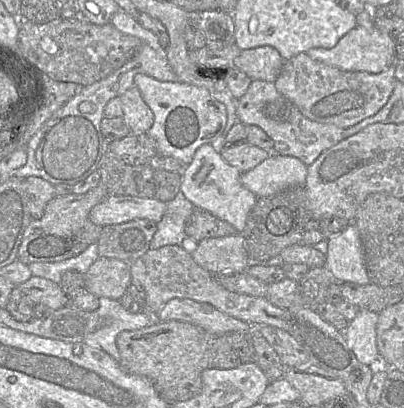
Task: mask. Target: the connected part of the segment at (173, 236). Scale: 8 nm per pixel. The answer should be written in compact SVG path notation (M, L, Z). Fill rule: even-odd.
M181 192L166 204L165 213L157 223L157 230L150 243L151 249L166 245L181 246L182 241L187 237L185 225L195 207Z

